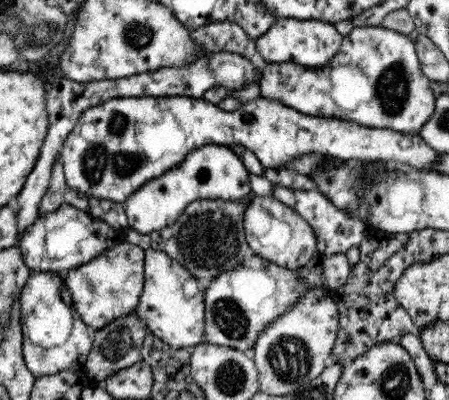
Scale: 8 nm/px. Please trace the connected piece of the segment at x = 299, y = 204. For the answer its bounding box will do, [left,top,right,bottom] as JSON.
[272,184,408,270]

